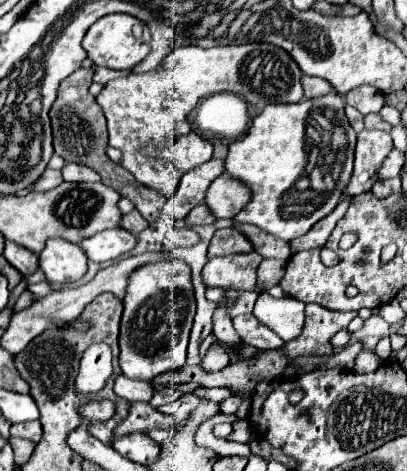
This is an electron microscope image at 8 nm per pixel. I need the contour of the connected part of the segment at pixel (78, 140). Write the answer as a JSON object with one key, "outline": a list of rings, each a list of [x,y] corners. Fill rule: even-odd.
{"outline":[[[93,67],[89,69],[77,69],[75,73],[71,73],[67,79],[61,81],[59,85],[59,93],[57,99],[51,107],[51,125],[53,125],[53,147],[55,153],[59,157],[63,157],[65,161],[75,161],[75,163],[83,163],[93,167],[105,185],[113,187],[115,191],[119,191],[123,197],[131,199],[137,207],[137,211],[149,221],[157,221],[161,207],[165,203],[165,197],[159,195],[155,189],[147,189],[141,183],[135,181],[135,177],[123,169],[119,163],[113,163],[107,155],[105,155],[105,147],[107,147],[107,125],[105,125],[105,115],[101,111],[101,107],[97,105],[95,97],[89,93],[89,85],[93,81]]]}

